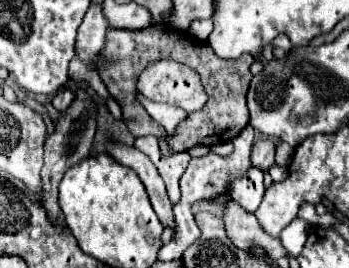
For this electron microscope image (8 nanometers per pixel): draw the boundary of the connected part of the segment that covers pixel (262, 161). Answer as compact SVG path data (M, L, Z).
M269 139L255 141L251 147L251 167L257 167L261 171L269 171L275 165L273 155L275 155L275 143L273 141L269 141Z

